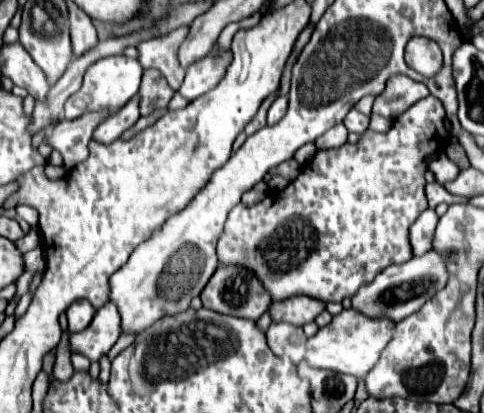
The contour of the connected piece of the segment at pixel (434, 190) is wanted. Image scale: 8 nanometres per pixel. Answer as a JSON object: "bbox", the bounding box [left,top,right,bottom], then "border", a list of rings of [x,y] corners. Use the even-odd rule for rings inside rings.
{"bbox":[426,182,468,208],"border":[[[431,182],[426,184],[426,200],[428,202],[428,208],[436,208],[440,202],[446,202],[446,204],[454,204],[454,202],[468,202],[468,198],[462,198],[462,196],[452,196],[450,192],[446,192],[438,182]]]}

